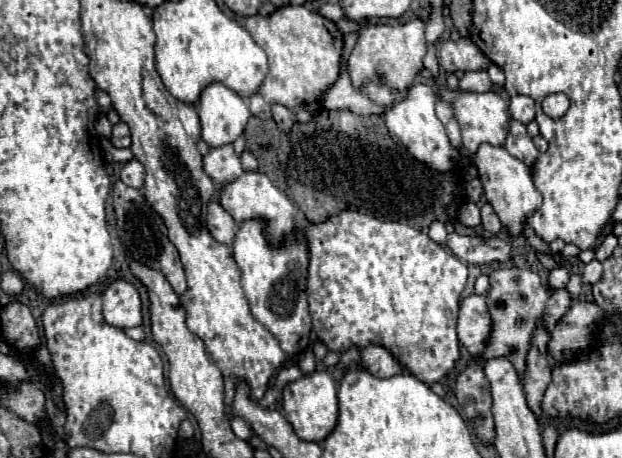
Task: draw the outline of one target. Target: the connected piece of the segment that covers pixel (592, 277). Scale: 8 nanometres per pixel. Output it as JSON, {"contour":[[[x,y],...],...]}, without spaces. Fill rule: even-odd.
{"contour":[[[594,259],[594,261],[588,263],[586,269],[584,269],[584,283],[592,285],[592,283],[600,281],[600,277],[602,277],[602,263]]]}

